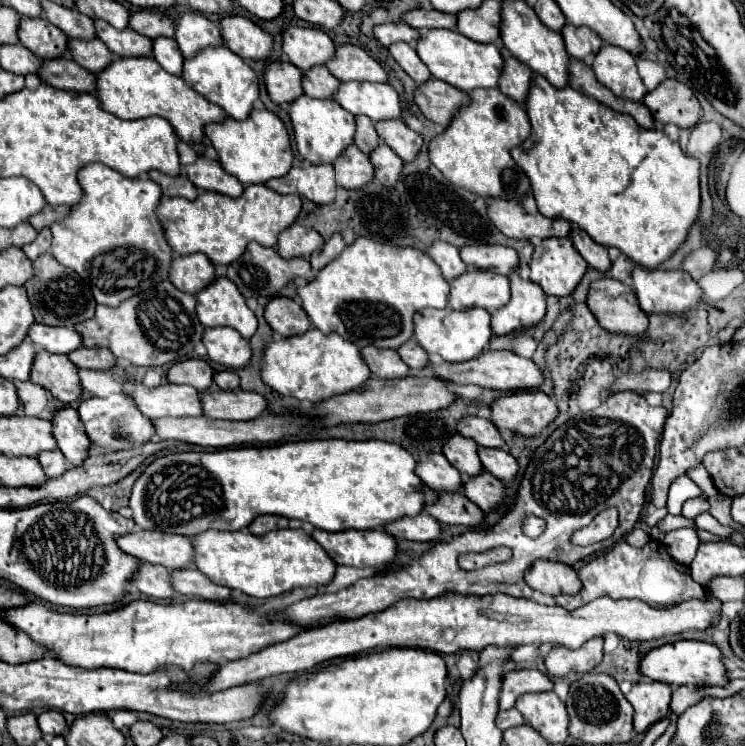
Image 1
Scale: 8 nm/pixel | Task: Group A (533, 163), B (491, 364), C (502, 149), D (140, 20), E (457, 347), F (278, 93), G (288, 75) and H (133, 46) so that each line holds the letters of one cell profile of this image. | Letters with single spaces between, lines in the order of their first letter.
A
B
C
D
E
F G
H

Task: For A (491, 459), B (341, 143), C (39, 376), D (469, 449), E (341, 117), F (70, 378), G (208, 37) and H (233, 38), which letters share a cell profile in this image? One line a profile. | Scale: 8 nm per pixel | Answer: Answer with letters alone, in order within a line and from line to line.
A
B E
C F
D
G
H

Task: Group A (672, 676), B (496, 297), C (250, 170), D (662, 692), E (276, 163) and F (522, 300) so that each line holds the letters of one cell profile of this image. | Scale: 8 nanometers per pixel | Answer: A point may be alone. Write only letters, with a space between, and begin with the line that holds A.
A
B
C E
D
F

